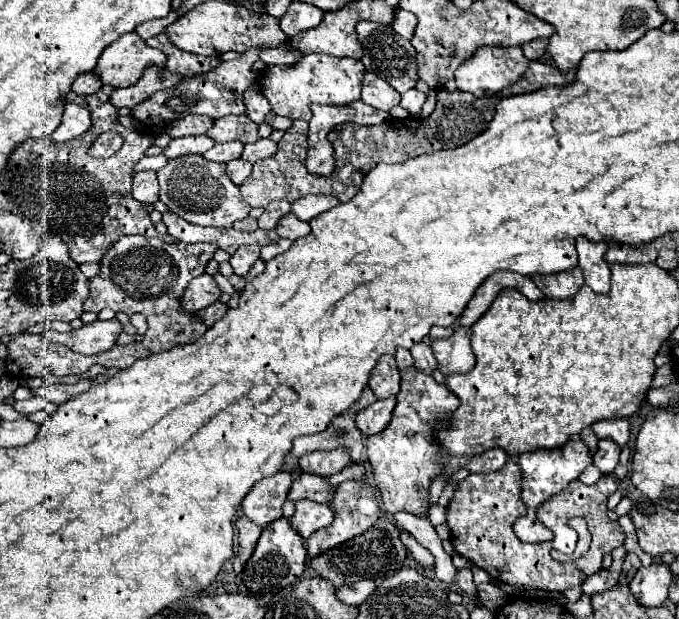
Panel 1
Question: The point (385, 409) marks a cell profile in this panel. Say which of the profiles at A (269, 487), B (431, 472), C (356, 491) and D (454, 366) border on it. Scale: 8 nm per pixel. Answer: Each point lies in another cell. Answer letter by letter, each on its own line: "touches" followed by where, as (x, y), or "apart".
A: apart
B: touches (388, 421)
C: apart
D: apart

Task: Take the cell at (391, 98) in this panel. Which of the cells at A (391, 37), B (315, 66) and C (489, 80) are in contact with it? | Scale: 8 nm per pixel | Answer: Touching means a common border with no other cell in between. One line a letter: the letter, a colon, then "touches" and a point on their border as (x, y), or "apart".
A: touches (384, 80)
B: touches (361, 84)
C: apart

